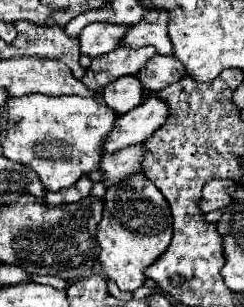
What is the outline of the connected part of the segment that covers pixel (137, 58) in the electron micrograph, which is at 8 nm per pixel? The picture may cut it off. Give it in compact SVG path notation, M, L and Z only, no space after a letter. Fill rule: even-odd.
M118 46L108 54L92 58L92 64L88 66L82 82L88 88L94 88L94 92L102 92L102 88L106 88L106 84L112 84L116 78L126 74L138 74L142 64L146 64L146 60L152 60L156 54L158 54L156 48L150 46L142 48Z

